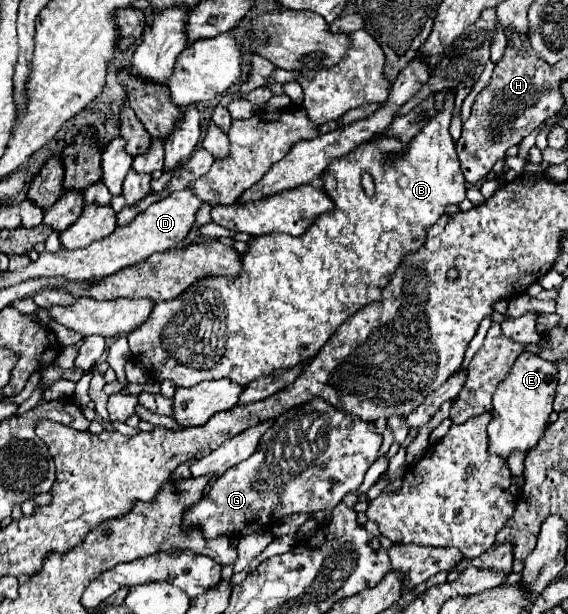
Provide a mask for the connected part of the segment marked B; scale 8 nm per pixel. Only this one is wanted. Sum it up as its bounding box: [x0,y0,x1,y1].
[128,92,466,388]

